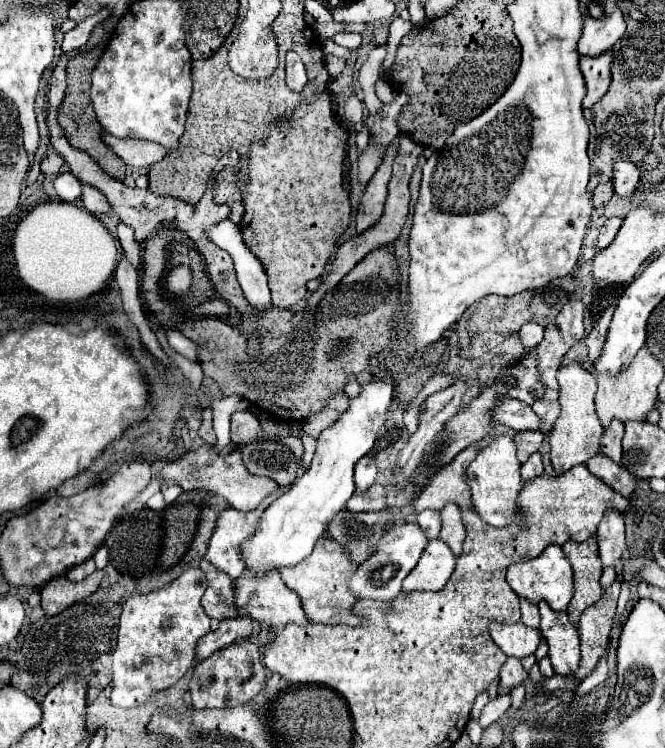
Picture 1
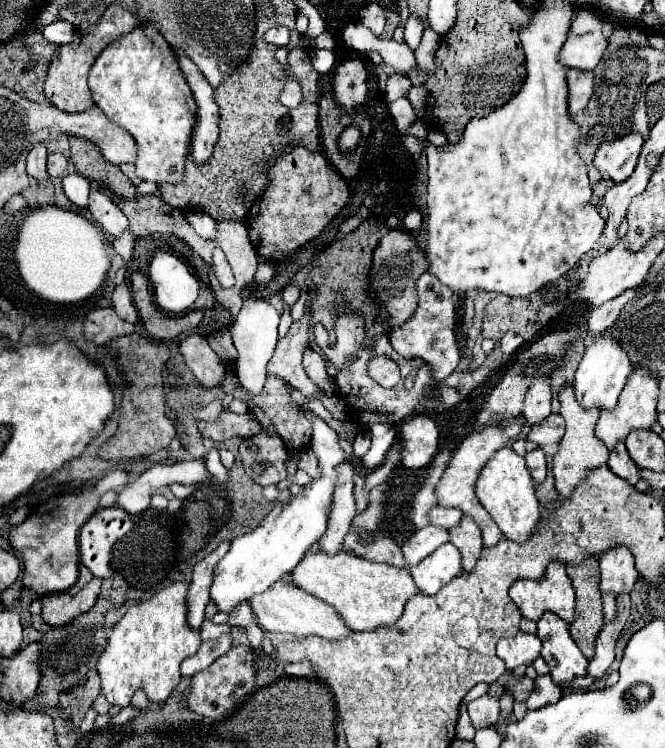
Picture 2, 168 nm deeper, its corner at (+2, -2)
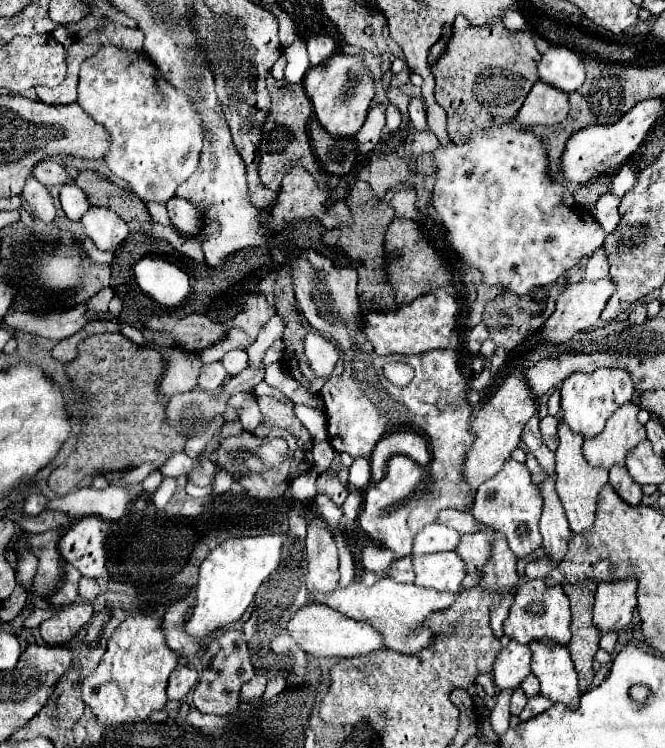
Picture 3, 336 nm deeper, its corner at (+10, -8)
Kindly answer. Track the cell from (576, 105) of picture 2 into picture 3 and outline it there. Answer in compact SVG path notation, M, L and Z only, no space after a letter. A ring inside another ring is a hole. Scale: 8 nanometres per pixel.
M538 80L532 86L524 106L516 114L516 120L522 126L560 124L568 116L568 112L570 112L568 94Z

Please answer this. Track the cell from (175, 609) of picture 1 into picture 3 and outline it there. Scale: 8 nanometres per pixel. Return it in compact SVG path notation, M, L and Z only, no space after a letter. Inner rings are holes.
M130 614L110 636L98 668L84 678L82 700L104 726L142 722L152 710L160 710L168 702L166 684L170 672L178 666L178 660L180 656L166 644L162 616Z

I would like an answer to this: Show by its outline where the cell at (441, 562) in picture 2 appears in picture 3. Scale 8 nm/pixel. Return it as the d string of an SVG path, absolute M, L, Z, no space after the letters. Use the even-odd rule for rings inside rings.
M436 552L414 556L414 584L424 586L436 592L452 592L456 594L462 586L464 578L464 562L456 552Z

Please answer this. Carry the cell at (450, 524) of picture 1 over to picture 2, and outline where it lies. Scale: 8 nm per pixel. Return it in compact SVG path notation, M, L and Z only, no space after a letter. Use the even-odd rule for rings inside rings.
M464 516L458 526L450 528L450 542L458 546L458 550L462 552L462 566L466 572L470 572L476 566L480 550L484 548L482 534L480 534L480 528L476 526L476 522L472 518Z

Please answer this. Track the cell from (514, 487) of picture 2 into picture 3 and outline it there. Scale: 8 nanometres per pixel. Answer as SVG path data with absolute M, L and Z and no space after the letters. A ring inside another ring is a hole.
M506 460L502 470L492 478L488 478L478 488L472 504L472 516L482 524L494 526L500 532L504 532L516 558L526 558L532 550L536 550L542 544L542 536L538 530L540 514L542 514L542 496L538 488L532 484L528 468L516 460Z

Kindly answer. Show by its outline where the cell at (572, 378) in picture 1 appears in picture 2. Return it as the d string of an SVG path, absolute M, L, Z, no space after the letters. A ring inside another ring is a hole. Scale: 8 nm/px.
M564 386L558 394L560 398L560 414L562 418L566 420L566 434L560 442L560 448L558 452L554 454L554 460L552 460L552 470L554 470L554 478L556 478L556 490L562 498L570 498L572 492L576 490L576 486L580 486L580 482L584 482L584 478L588 476L590 470L602 466L608 462L608 450L606 446L596 438L594 434L594 426L596 426L596 420L598 420L598 410L586 410L578 404L578 400L574 398L574 390L570 386Z

